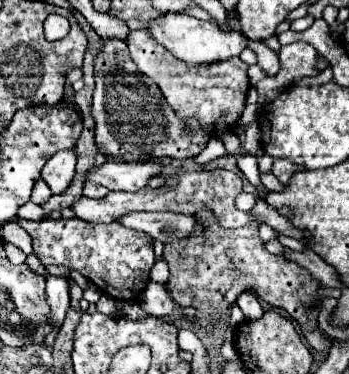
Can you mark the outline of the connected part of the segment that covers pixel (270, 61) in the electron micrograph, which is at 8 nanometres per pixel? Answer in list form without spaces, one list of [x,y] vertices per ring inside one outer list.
[[[247,39],[247,47],[257,55],[257,65],[267,73],[267,75],[275,75],[279,71],[279,55],[275,51],[271,51],[267,45],[263,45],[261,41],[251,41]]]

